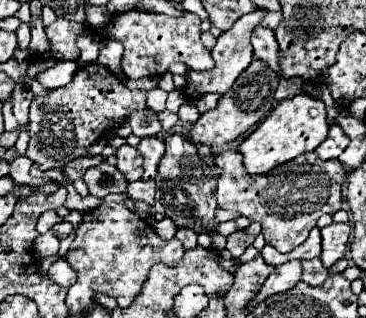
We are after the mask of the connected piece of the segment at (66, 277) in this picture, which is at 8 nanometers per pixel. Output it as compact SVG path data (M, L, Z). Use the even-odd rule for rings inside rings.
M62 258L50 266L48 278L54 280L58 286L66 286L66 288L68 288L70 284L74 284L74 280L76 280L74 270L72 270L72 268L66 264L66 260L62 260Z

